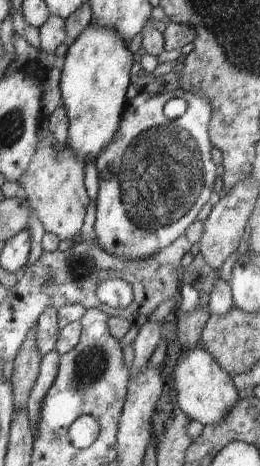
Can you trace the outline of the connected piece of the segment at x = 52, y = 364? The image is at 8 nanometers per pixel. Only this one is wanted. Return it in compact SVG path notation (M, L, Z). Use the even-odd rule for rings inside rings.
M54 350L46 355L43 355L40 364L40 373L31 391L29 401L27 402L26 412L31 423L31 431L33 432L33 439L37 437L37 427L39 427L39 411L43 405L43 399L47 397L49 389L55 383L58 375L58 368L60 365L60 355Z

